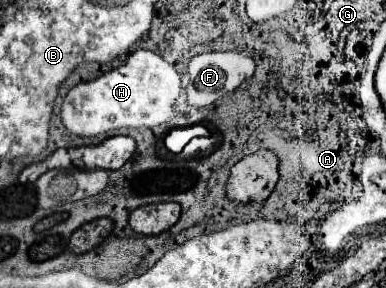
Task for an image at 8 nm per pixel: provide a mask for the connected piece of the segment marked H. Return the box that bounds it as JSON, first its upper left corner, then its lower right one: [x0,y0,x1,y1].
[61,50,181,136]

